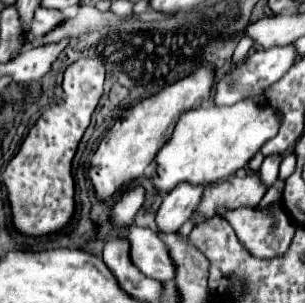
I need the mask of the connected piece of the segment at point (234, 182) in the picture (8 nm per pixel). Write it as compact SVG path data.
M249 174L245 178L231 176L215 186L207 186L203 192L203 200L195 208L191 220L195 224L211 220L213 216L219 216L219 210L233 210L241 206L257 206L261 196L265 194L267 186L261 184L257 174Z

